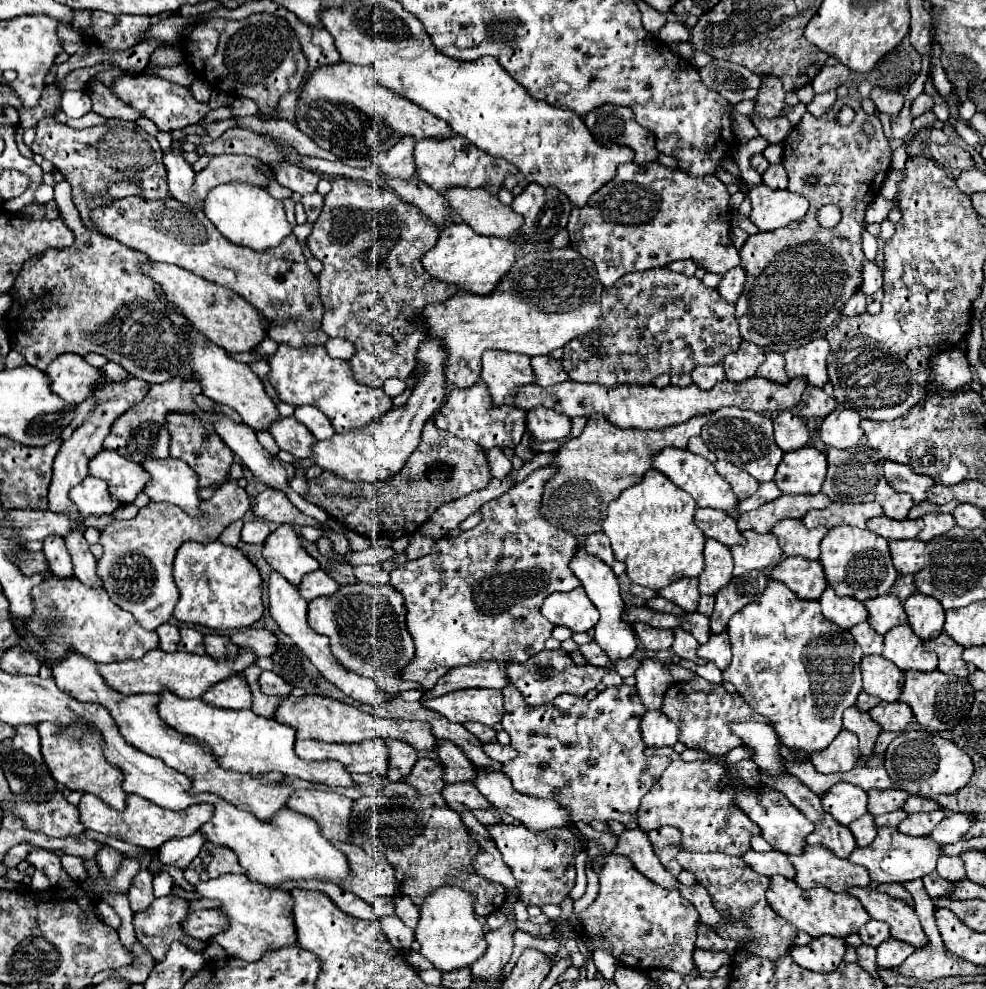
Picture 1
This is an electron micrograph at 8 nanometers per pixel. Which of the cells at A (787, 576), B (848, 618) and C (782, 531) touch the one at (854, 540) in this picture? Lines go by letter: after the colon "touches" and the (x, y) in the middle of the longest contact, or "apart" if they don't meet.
A: touches (824, 571)
B: touches (845, 595)
C: touches (820, 543)

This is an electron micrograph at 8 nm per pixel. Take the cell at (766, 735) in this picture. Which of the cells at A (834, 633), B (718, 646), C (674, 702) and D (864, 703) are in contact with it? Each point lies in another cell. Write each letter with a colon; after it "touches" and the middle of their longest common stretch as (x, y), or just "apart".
A: touches (775, 733)
B: apart
C: touches (743, 721)
D: apart

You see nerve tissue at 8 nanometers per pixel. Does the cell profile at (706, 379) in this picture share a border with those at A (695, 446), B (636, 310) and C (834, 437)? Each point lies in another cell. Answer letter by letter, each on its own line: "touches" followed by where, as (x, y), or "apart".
A: apart
B: touches (706, 364)
C: apart

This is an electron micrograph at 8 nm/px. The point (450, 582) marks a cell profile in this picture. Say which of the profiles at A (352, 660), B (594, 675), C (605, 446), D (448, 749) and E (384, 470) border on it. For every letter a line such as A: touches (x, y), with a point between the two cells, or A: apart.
A: touches (411, 638)
B: touches (528, 659)
C: touches (542, 507)
D: apart
E: apart

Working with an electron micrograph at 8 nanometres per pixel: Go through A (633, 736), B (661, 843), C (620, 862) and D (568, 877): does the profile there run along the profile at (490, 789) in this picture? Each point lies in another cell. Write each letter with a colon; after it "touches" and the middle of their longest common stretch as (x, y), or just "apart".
A: touches (537, 797)
B: apart
C: apart
D: touches (531, 830)

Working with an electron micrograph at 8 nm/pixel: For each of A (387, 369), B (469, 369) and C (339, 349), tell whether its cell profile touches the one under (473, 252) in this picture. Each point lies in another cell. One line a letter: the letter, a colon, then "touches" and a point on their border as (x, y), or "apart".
A: touches (428, 273)
B: touches (497, 282)
C: apart

